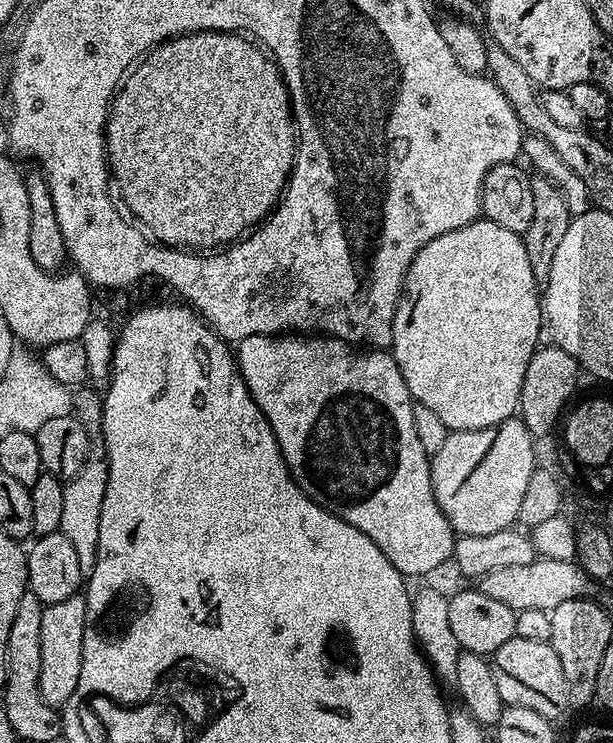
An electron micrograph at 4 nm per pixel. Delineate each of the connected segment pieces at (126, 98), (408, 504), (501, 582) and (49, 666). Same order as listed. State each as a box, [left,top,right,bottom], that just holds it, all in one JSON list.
[[107,32,298,250],[238,334,456,578],[478,558,593,613],[38,595,90,710]]

